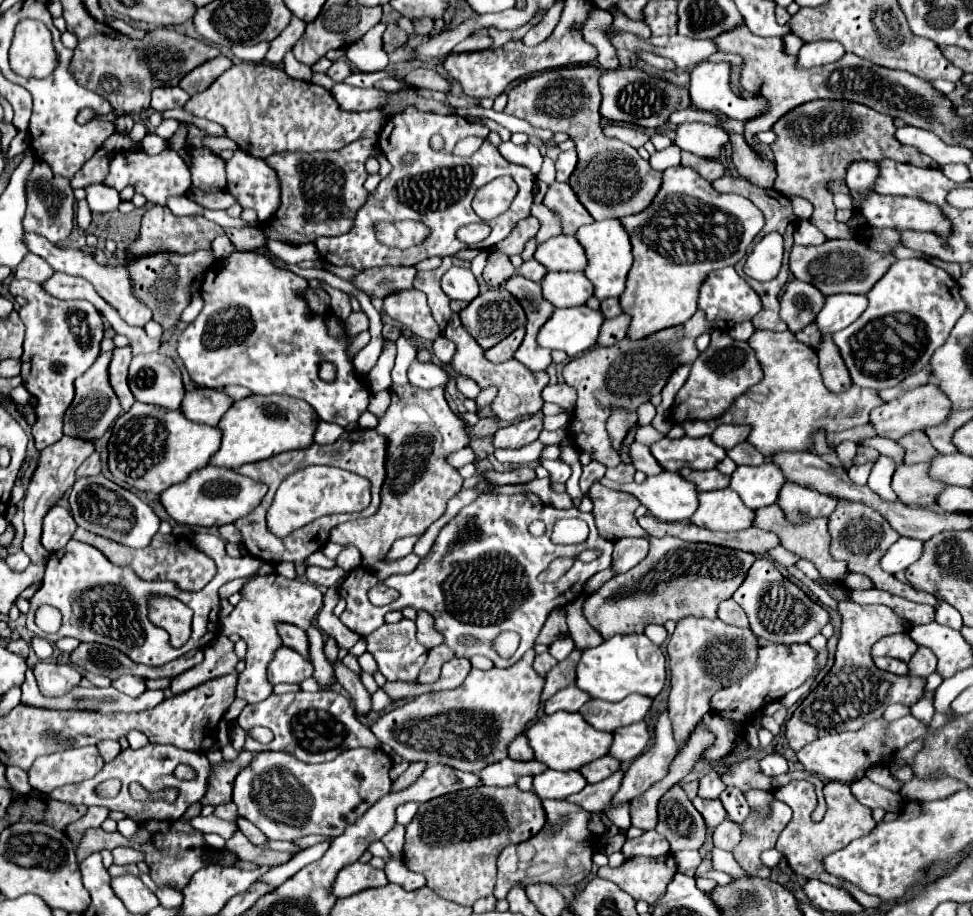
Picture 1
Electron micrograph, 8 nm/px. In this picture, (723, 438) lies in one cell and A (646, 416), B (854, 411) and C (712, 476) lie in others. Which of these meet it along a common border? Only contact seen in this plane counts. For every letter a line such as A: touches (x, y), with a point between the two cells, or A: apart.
A: apart
B: touches (734, 424)
C: apart

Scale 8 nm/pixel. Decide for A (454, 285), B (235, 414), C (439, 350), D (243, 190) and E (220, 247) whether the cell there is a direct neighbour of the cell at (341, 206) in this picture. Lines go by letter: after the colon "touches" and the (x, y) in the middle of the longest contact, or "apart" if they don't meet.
A: apart
B: apart
C: apart
D: touches (280, 188)
E: touches (230, 240)

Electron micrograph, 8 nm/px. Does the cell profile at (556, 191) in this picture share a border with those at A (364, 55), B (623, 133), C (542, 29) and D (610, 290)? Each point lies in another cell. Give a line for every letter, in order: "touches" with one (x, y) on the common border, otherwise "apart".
A: apart
B: apart
C: apart
D: touches (582, 225)

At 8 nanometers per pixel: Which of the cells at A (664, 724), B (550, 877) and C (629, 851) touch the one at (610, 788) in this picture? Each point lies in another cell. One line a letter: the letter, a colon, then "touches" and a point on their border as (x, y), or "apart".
A: touches (618, 789)
B: touches (579, 805)
C: apart

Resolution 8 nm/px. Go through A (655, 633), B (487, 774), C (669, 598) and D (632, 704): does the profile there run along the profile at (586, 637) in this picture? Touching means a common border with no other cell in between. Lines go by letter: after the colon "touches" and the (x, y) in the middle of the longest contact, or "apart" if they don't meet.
A: apart
B: apart
C: touches (589, 622)
D: apart

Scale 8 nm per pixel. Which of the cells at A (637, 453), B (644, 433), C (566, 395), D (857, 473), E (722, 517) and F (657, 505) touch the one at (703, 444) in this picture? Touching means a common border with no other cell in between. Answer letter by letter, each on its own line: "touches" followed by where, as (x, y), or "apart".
A: touches (655, 459)
B: touches (657, 440)
C: apart
D: apart
E: apart
F: touches (670, 471)

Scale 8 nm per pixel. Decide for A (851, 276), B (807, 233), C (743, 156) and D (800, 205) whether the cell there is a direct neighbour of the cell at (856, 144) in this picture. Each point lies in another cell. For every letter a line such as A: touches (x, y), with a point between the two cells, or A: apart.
A: touches (842, 238)
B: touches (818, 228)
C: touches (775, 171)
D: touches (807, 201)

